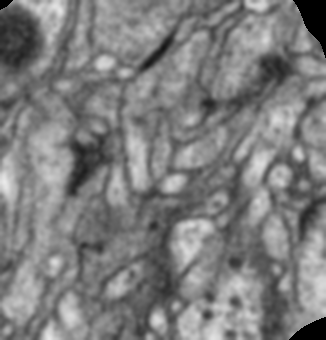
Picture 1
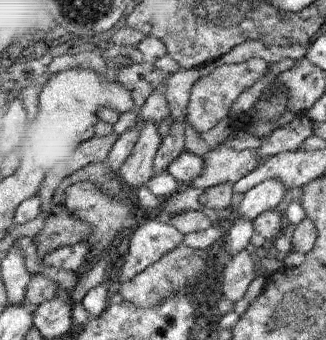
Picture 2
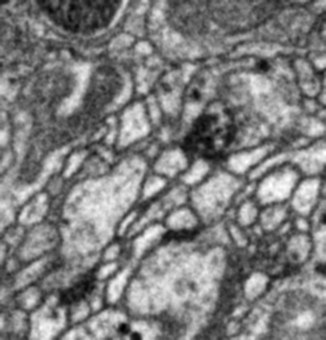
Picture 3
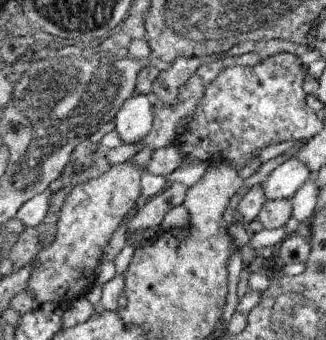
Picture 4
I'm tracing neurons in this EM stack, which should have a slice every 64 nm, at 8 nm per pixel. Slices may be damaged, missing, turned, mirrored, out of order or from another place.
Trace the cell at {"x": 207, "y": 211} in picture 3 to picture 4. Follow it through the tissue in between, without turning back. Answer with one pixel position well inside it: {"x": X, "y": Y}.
{"x": 176, "y": 285}

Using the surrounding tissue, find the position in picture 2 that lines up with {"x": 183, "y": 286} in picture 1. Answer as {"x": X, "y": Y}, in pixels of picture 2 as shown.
{"x": 131, "y": 283}

